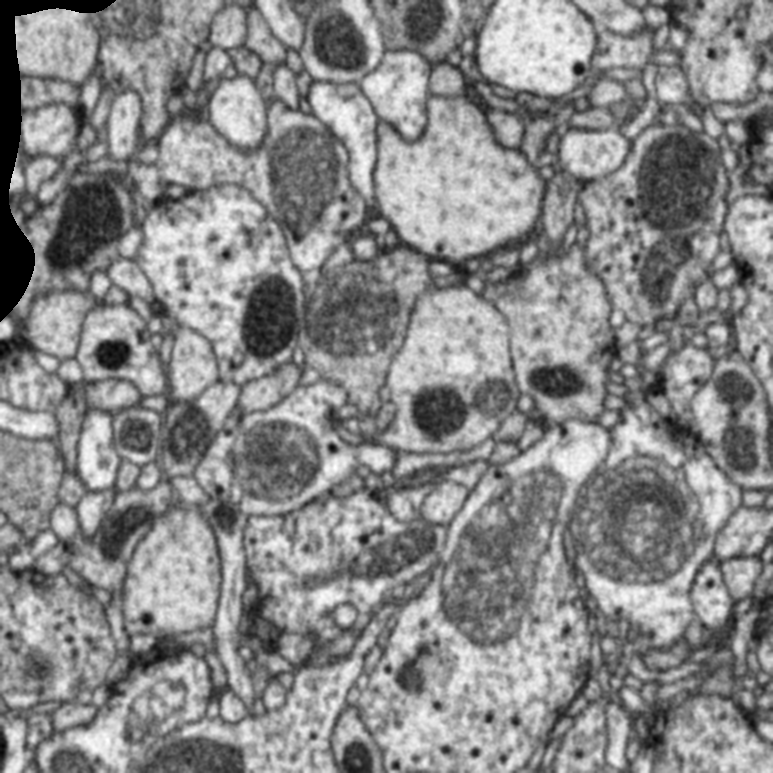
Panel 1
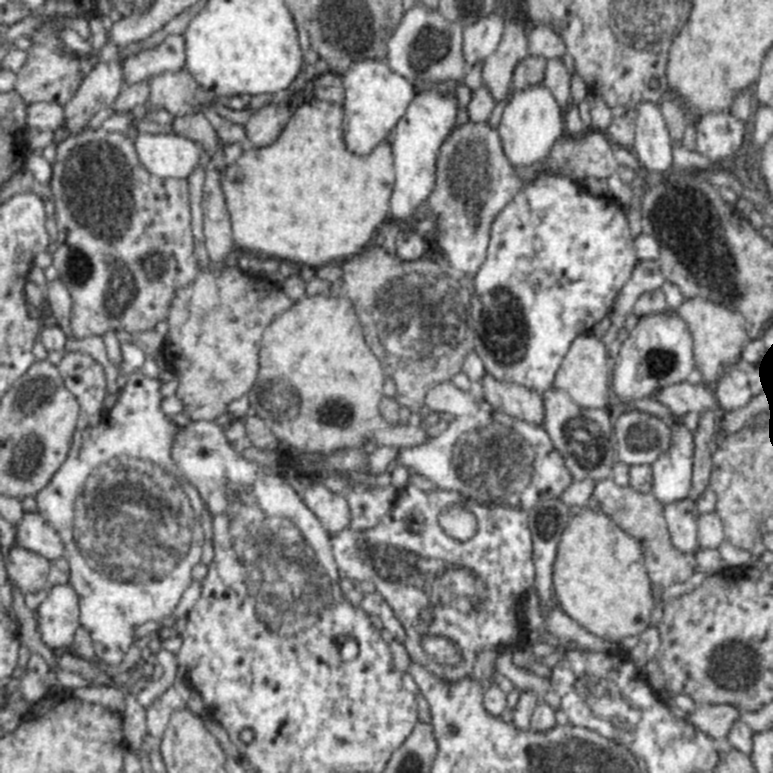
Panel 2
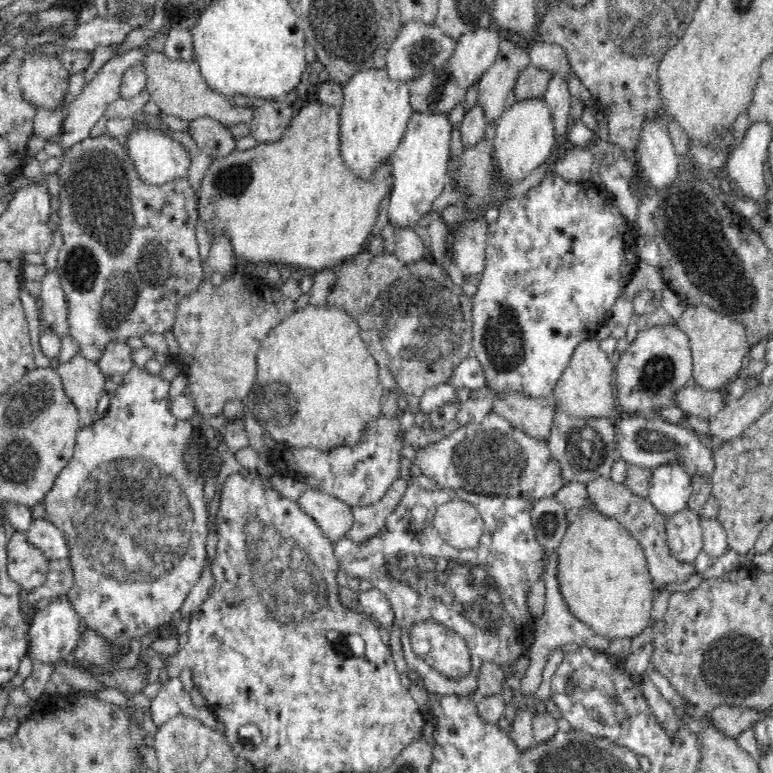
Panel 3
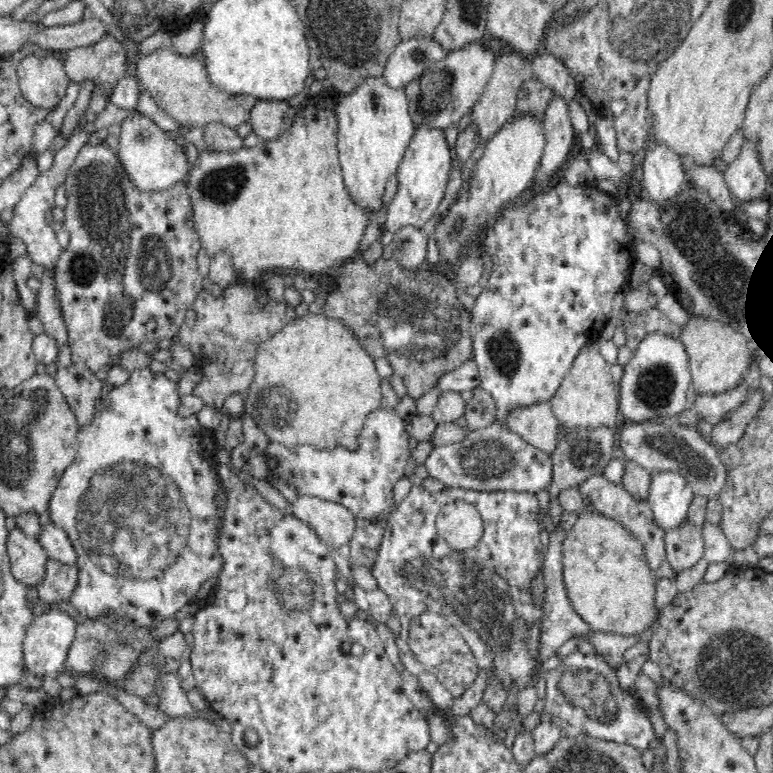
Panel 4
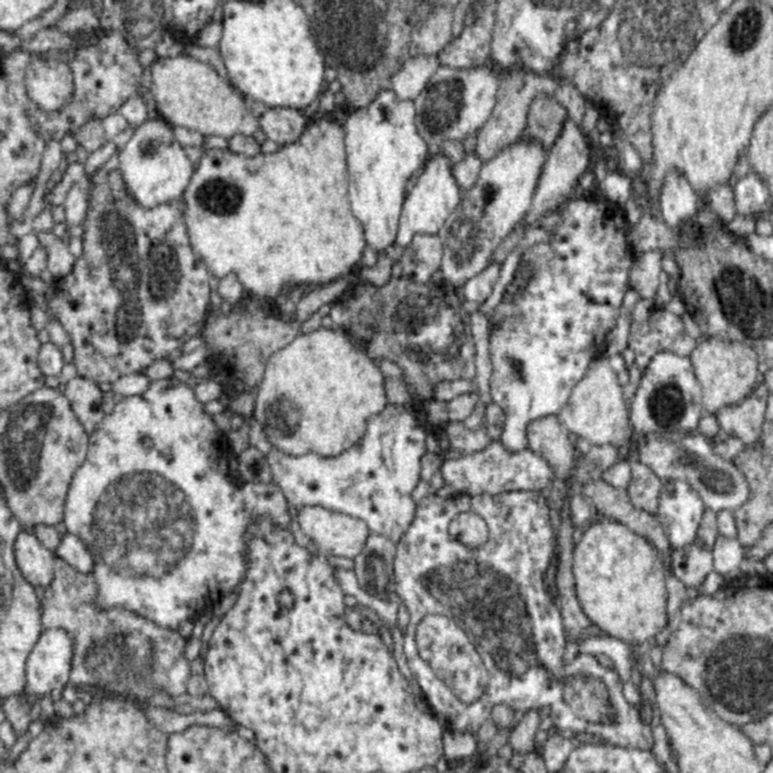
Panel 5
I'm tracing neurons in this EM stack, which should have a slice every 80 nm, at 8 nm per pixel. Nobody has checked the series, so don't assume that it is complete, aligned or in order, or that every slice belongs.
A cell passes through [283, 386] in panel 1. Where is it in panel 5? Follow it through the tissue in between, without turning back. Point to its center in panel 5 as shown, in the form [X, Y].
[546, 437]

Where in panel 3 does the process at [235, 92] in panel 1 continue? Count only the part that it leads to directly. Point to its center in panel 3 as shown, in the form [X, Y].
[526, 134]

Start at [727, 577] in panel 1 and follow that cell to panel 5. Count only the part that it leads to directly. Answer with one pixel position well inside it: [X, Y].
[38, 563]

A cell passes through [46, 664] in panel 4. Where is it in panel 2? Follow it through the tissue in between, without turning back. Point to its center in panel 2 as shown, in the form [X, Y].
[57, 619]

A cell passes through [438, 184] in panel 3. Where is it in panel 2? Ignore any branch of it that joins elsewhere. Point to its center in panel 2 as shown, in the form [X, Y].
[417, 137]

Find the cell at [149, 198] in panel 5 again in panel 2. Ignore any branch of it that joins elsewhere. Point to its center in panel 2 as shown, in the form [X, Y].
[174, 156]

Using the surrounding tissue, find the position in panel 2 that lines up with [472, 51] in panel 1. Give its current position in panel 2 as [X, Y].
[300, 51]

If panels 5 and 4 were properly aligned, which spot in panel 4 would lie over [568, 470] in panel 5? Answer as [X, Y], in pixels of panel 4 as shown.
[558, 464]

